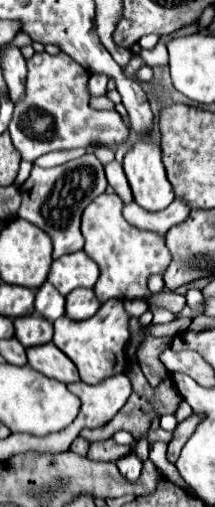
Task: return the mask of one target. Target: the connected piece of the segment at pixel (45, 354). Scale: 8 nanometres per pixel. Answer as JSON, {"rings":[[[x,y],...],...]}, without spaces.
{"rings":[[[53,342],[37,348],[27,348],[29,366],[47,378],[55,378],[63,384],[71,384],[79,380],[79,372],[69,356],[65,356]]]}

